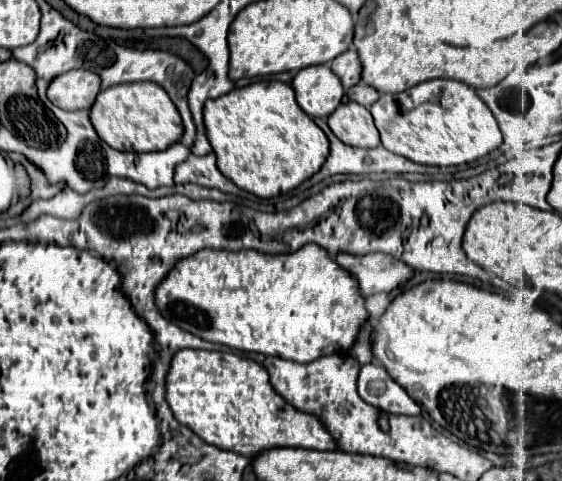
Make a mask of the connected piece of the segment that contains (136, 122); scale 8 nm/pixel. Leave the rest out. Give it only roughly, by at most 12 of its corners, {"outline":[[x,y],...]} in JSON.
{"outline":[[152,81],[100,91],[98,137],[134,153],[168,149],[184,133]]}

